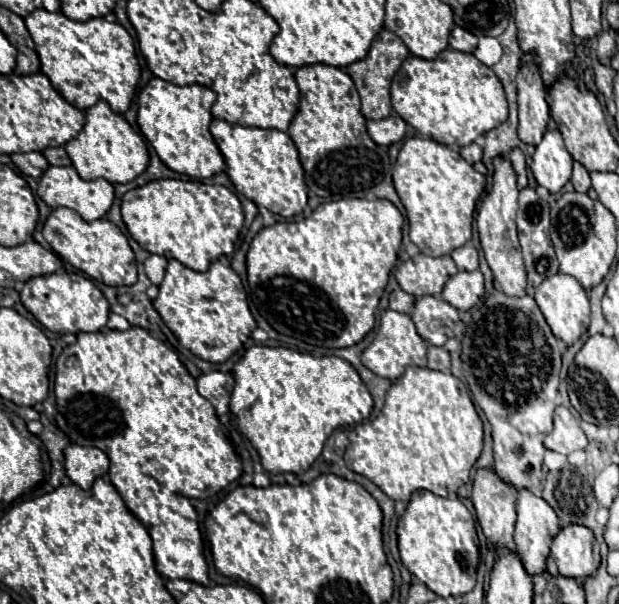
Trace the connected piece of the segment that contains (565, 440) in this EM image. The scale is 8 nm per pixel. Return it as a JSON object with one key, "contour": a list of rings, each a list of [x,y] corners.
{"contour":[[[556,407],[554,411],[554,429],[550,435],[546,435],[544,445],[556,453],[568,455],[578,449],[586,449],[588,439],[584,431],[580,429],[578,421],[566,407]]]}

